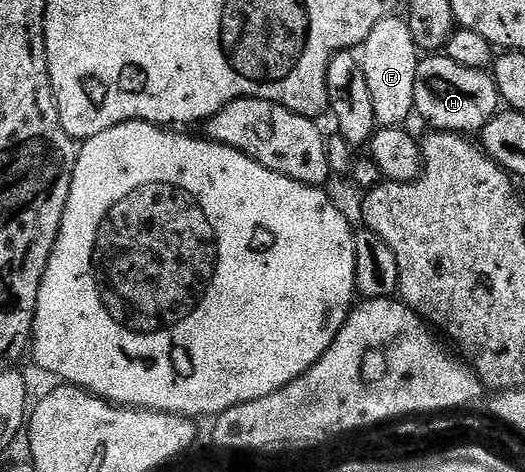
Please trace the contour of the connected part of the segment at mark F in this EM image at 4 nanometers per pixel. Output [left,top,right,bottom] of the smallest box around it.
[360,16,419,127]

